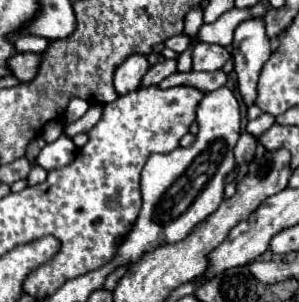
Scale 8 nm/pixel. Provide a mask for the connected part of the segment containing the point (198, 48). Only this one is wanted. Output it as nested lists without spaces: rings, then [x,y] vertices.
[[[197,43],[193,49],[193,71],[217,71],[221,69],[227,59],[229,51],[221,45],[211,45],[211,43]]]

